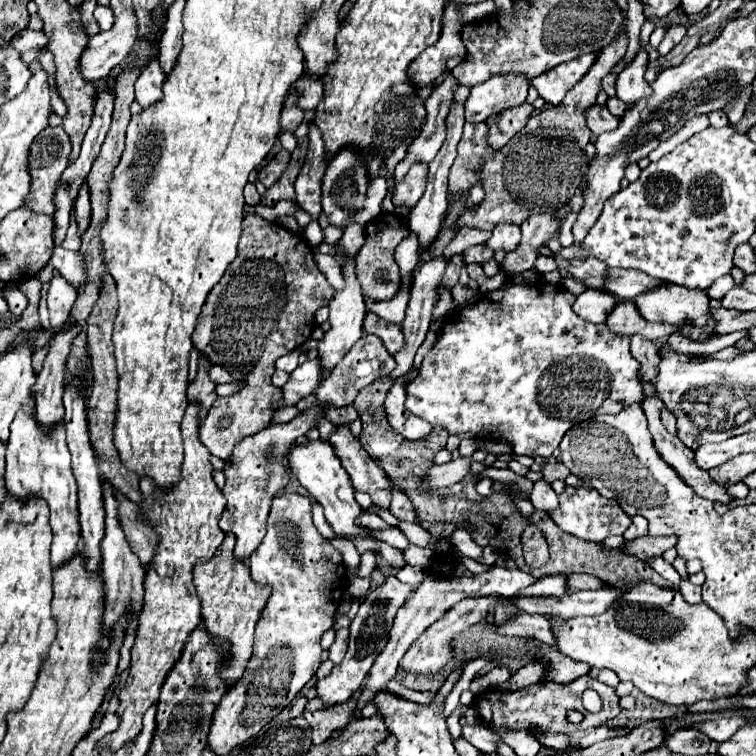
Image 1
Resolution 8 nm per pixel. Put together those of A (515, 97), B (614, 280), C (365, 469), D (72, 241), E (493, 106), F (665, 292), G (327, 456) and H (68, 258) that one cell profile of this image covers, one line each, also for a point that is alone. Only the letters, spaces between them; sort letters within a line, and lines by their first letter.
A E
B
C
D
F
G
H

